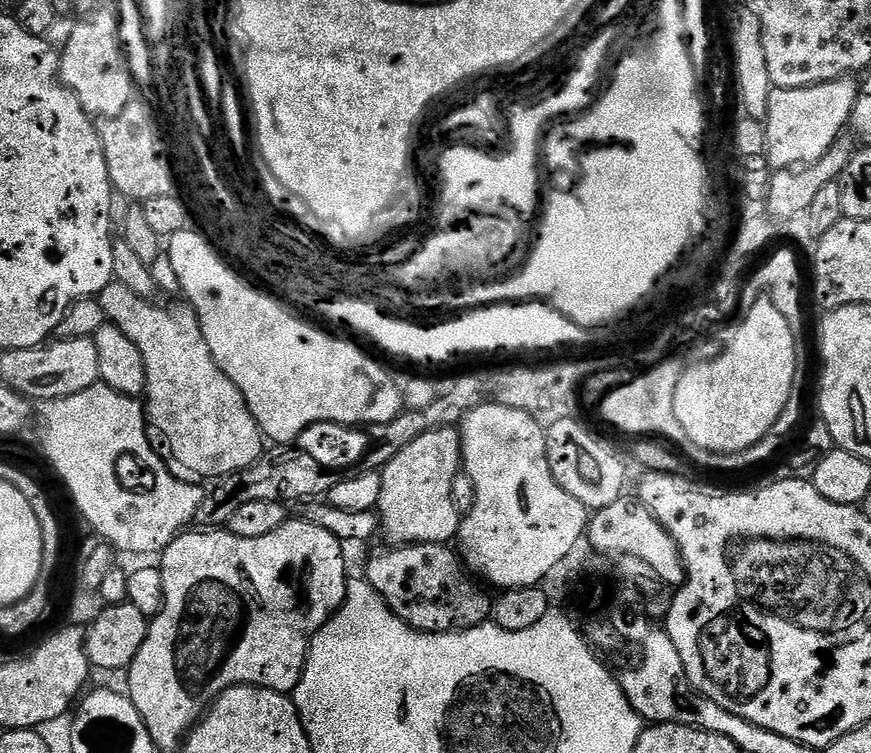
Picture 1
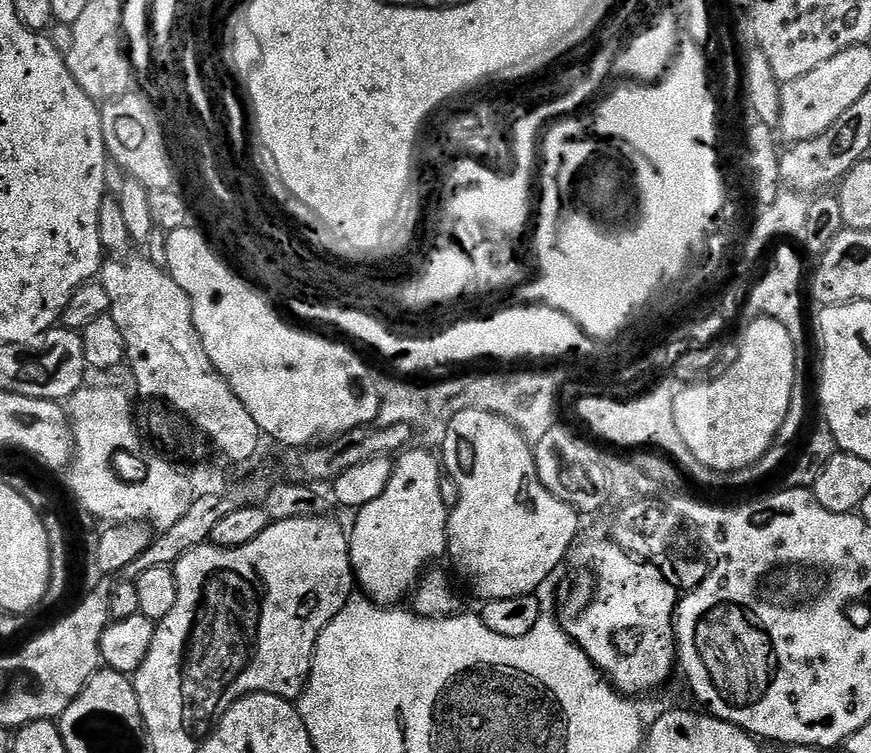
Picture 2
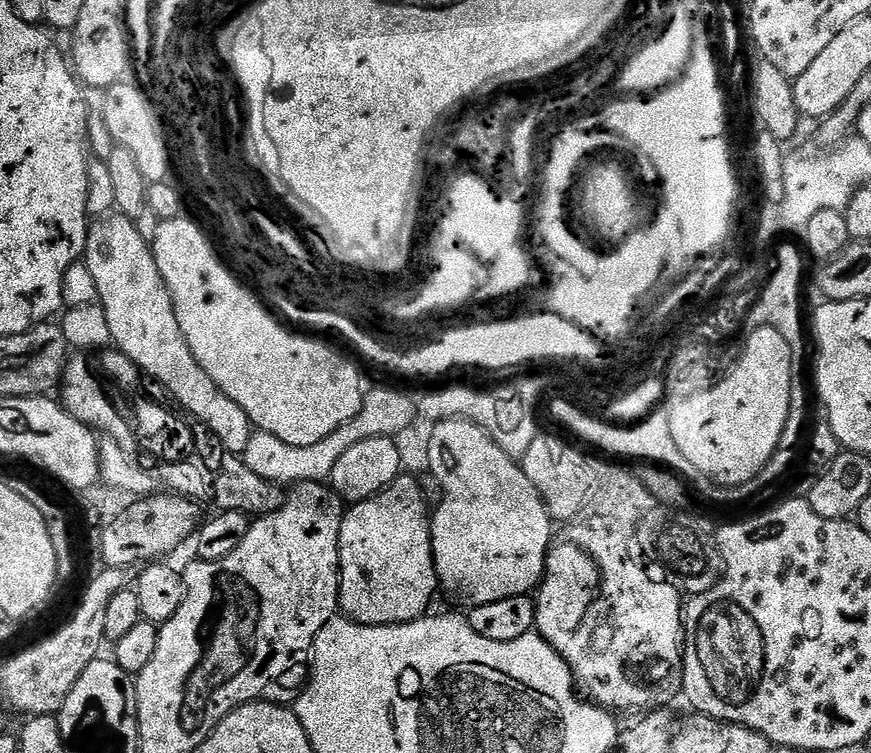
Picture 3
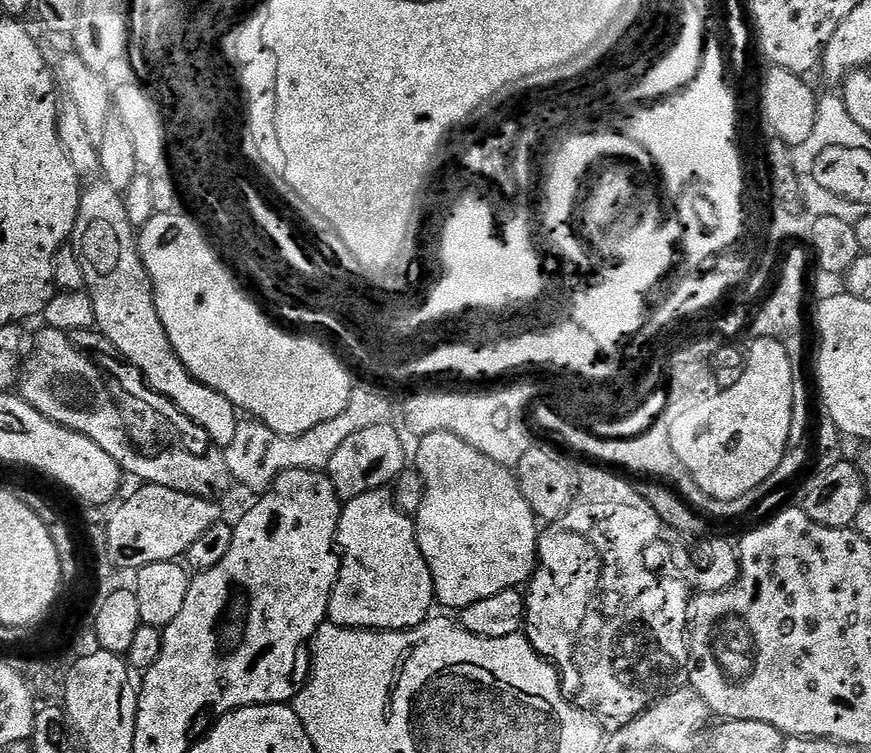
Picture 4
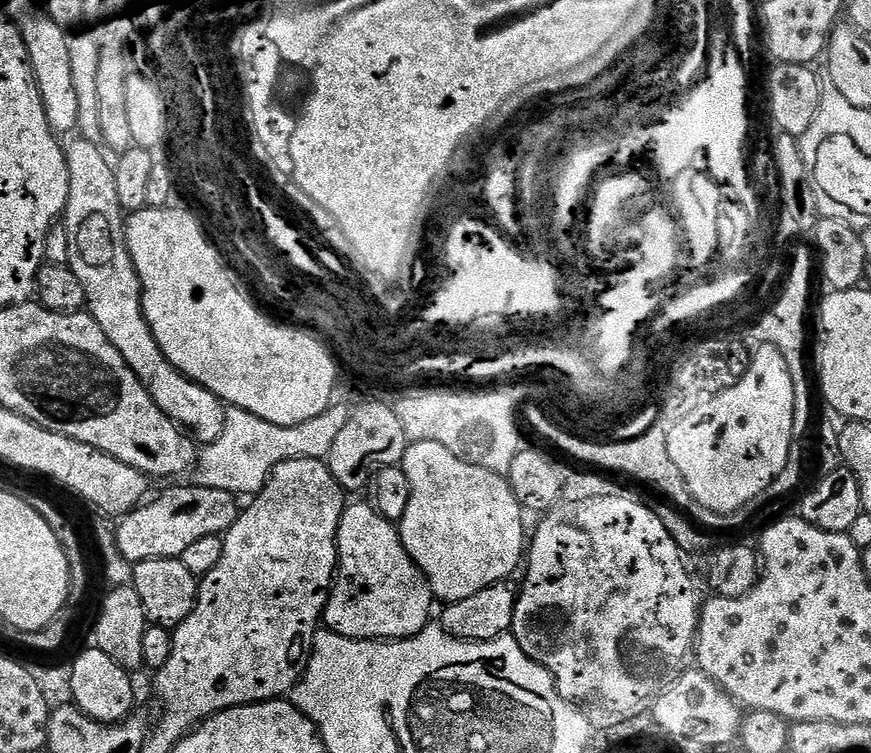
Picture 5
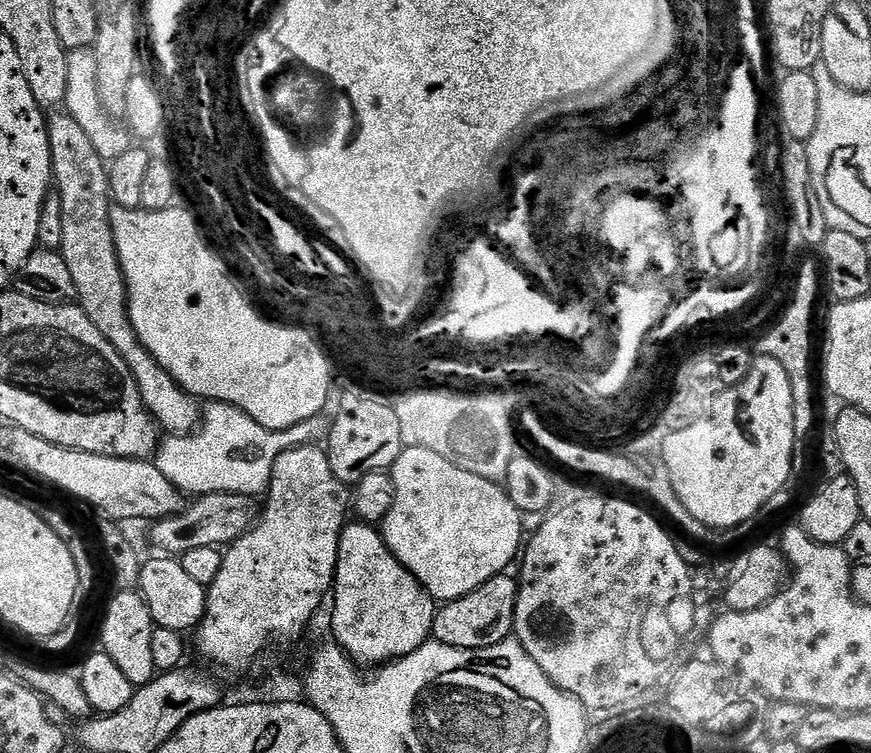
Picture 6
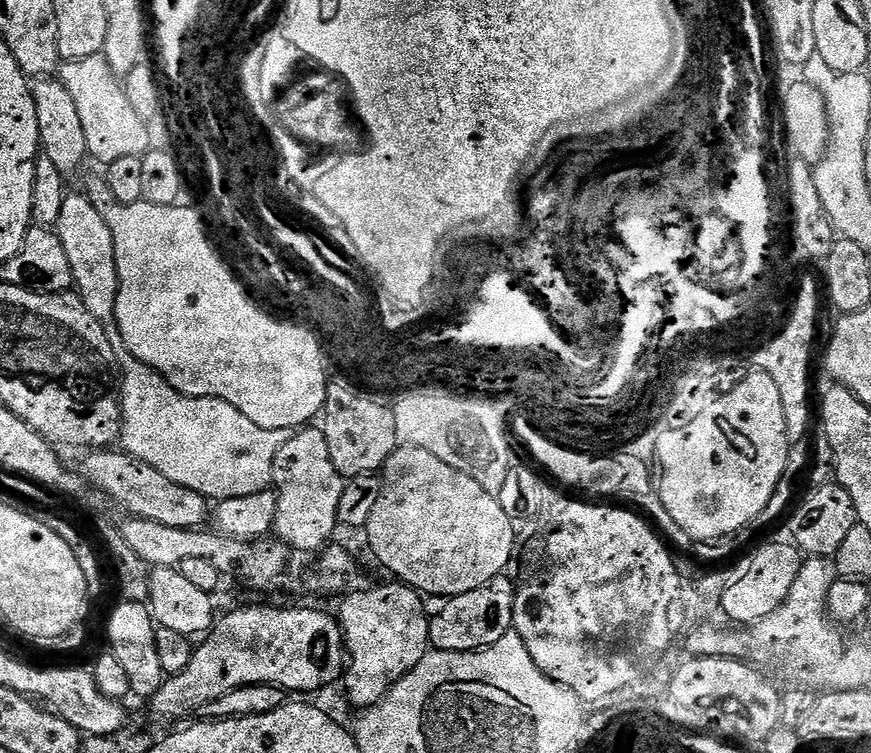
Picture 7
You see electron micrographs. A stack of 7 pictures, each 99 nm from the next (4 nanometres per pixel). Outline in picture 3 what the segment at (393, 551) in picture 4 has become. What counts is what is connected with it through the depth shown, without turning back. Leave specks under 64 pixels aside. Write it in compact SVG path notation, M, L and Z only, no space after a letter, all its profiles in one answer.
M402 474L397 480L384 488L377 496L371 496L369 500L361 500L360 503L351 505L344 513L342 530L340 531L340 606L339 611L347 619L355 620L357 624L408 624L411 620L418 620L429 611L432 599L438 593L438 581L436 579L436 563L432 553L432 522L430 508L425 496L420 492L415 475Z

